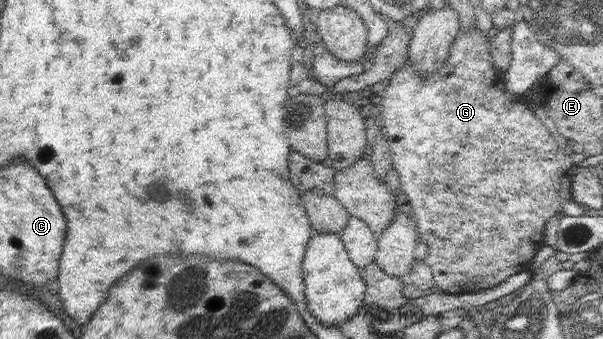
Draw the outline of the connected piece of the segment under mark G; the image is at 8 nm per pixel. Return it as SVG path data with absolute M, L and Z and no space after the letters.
M474 28L472 32L461 29L452 42L446 64L438 72L431 74L431 77L420 76L412 68L412 63L406 62L387 82L387 87L380 94L380 115L374 122L381 124L381 131L384 132L390 148L392 168L397 171L399 193L404 202L415 212L414 220L418 235L428 246L424 261L432 270L434 284L445 293L461 294L487 290L505 282L513 274L530 271L536 250L546 245L546 222L557 214L563 214L564 206L572 200L573 163L569 159L569 152L561 150L554 136L551 136L550 130L523 101L525 97L506 92L504 75L494 65L490 53L490 40L478 28Z

